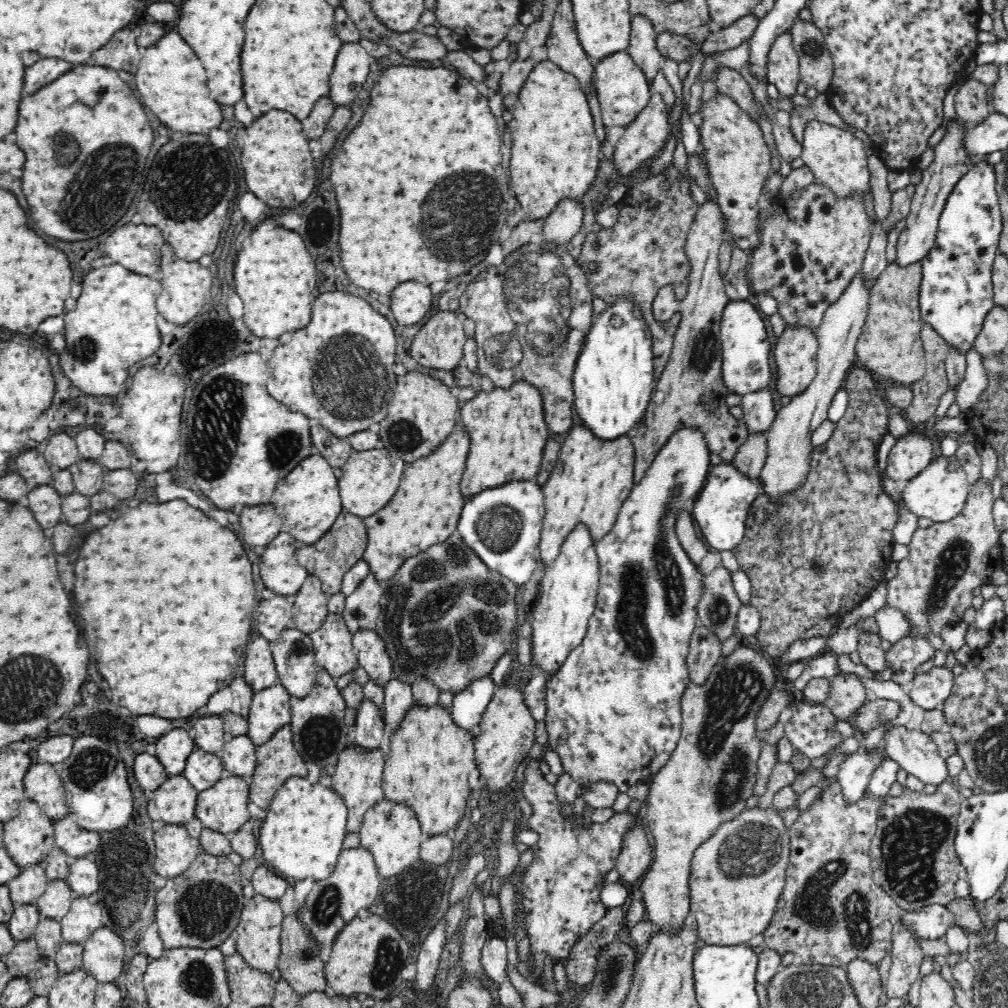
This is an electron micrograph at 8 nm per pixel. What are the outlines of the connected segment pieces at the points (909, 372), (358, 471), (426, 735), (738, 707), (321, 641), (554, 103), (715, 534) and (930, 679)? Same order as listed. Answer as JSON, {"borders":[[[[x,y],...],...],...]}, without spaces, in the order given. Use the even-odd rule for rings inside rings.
{"borders":[[[[892,262],[884,268],[876,285],[870,289],[867,317],[856,343],[856,361],[860,367],[869,369],[876,377],[890,380],[896,384],[909,386],[920,380],[927,369],[923,340],[921,339],[921,321],[919,311],[920,284],[922,284],[921,262],[914,262],[902,268]]],[[[384,446],[372,450],[353,451],[341,466],[342,476],[338,478],[340,498],[343,508],[354,516],[365,519],[384,508],[398,490],[402,474],[406,472],[409,462],[394,456]]],[[[438,703],[432,707],[414,704],[390,739],[390,758],[383,773],[386,800],[405,804],[415,812],[424,837],[447,834],[466,812],[470,800],[470,773],[475,764],[472,735],[459,728],[451,712]]],[[[741,642],[736,647],[736,650],[728,656],[722,656],[718,660],[718,664],[714,666],[710,676],[707,678],[704,684],[695,684],[689,682],[684,694],[682,694],[681,700],[681,735],[679,741],[676,743],[670,760],[666,762],[666,766],[662,766],[658,770],[658,774],[654,775],[649,782],[648,792],[648,804],[646,804],[646,820],[648,820],[648,830],[652,832],[652,838],[654,838],[654,850],[653,860],[648,868],[648,872],[644,874],[641,880],[640,890],[642,891],[642,898],[645,903],[646,914],[648,919],[656,924],[656,926],[662,931],[668,931],[671,933],[678,927],[684,925],[684,922],[689,921],[690,917],[690,862],[692,862],[692,856],[696,852],[700,844],[704,844],[718,828],[720,824],[724,824],[729,820],[734,820],[738,813],[741,813],[746,808],[746,802],[748,798],[752,796],[754,792],[754,786],[756,786],[756,775],[758,775],[758,762],[761,756],[760,741],[761,739],[756,734],[756,716],[758,710],[767,702],[770,692],[777,686],[776,672],[774,672],[771,658],[766,656],[763,652],[756,652],[752,648]]],[[[329,613],[322,627],[309,635],[313,642],[316,662],[330,676],[338,678],[359,667],[352,647],[352,635],[341,614]]],[[[550,60],[541,61],[532,68],[513,108],[514,118],[510,122],[512,190],[530,221],[545,220],[562,200],[570,198],[581,202],[582,196],[597,178],[601,143],[594,134],[594,118],[590,114],[588,99],[582,92],[579,80]]],[[[723,461],[710,466],[706,484],[698,492],[692,506],[692,514],[700,526],[704,540],[719,551],[736,548],[744,538],[750,506],[760,494],[763,491],[759,481],[744,475],[732,462]]],[[[934,666],[924,674],[917,674],[910,688],[910,699],[925,711],[945,703],[954,685],[953,670]]]]}

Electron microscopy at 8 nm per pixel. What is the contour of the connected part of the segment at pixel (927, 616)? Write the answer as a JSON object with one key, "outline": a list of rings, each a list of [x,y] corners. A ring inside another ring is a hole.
{"outline":[[[980,477],[973,485],[971,485],[971,491],[969,492],[968,498],[966,500],[966,504],[964,508],[962,508],[962,512],[958,514],[958,516],[953,519],[947,520],[946,522],[933,522],[931,526],[927,528],[918,527],[912,537],[909,545],[909,554],[906,558],[902,558],[899,560],[896,565],[898,565],[898,574],[896,576],[889,578],[887,582],[887,596],[886,602],[890,608],[894,608],[897,612],[904,614],[905,618],[912,624],[914,627],[913,638],[925,638],[926,634],[938,634],[941,636],[942,628],[944,626],[948,626],[948,624],[954,624],[954,622],[962,621],[962,616],[964,616],[964,611],[967,608],[972,606],[972,598],[974,598],[974,594],[972,591],[974,588],[982,587],[984,584],[992,581],[992,574],[994,574],[994,570],[999,567],[1004,567],[1003,557],[1001,556],[998,547],[1000,546],[1000,533],[998,533],[998,529],[996,529],[996,525],[994,525],[994,517],[993,517],[993,502],[994,496],[992,495],[992,485],[988,483],[983,477]]]}

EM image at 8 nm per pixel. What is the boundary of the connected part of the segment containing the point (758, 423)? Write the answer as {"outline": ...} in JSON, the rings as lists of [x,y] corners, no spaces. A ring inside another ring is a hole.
{"outline":[[[766,388],[742,396],[742,420],[750,436],[763,436],[773,426],[777,413],[772,407],[773,400],[772,394]]]}

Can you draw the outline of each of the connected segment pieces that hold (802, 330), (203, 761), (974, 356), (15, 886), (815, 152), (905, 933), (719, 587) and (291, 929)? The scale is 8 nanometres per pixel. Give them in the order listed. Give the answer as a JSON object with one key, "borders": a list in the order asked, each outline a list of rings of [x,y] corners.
{"borders":[[[[786,325],[774,346],[776,362],[776,390],[782,396],[796,396],[806,390],[817,374],[818,339],[815,331],[804,325]]],[[[198,748],[188,756],[183,770],[183,775],[197,791],[213,787],[225,774],[219,754],[214,755]]],[[[972,348],[966,354],[966,370],[962,382],[957,388],[956,402],[964,411],[974,406],[980,398],[980,394],[988,388],[988,373],[982,365],[982,358],[979,352]]],[[[42,864],[30,865],[21,869],[20,874],[6,884],[14,906],[35,904],[37,898],[44,894],[47,881],[45,867]]],[[[810,120],[805,126],[801,146],[803,147],[801,158],[813,173],[816,183],[828,187],[838,198],[871,191],[868,151],[865,151],[862,140],[849,130]]],[[[902,922],[893,926],[892,963],[888,972],[885,992],[889,999],[904,998],[908,990],[920,976],[920,966],[924,962],[924,952],[912,931],[906,930]]],[[[719,564],[703,576],[702,596],[697,604],[698,623],[708,628],[721,643],[737,634],[736,622],[742,603],[732,585],[732,572]]],[[[296,914],[284,917],[281,927],[281,955],[277,964],[277,968],[281,972],[281,978],[286,980],[301,996],[308,994],[308,992],[324,992],[334,996],[334,989],[327,983],[326,977],[322,973],[322,969],[325,968],[325,951],[322,950],[322,946],[319,946],[307,934]]]]}

